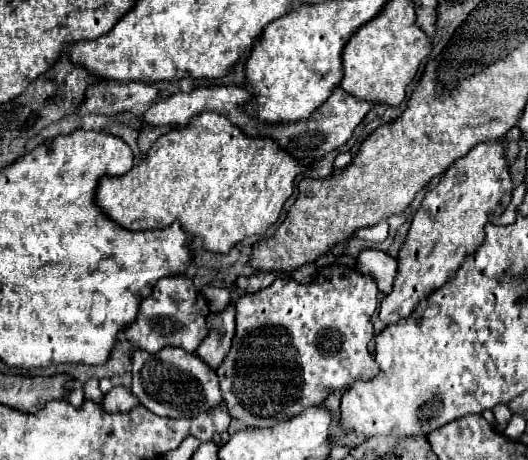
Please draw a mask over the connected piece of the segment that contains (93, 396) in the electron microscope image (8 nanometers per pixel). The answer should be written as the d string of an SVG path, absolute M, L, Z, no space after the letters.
M96 378L84 384L84 398L90 402L96 402L96 404L100 404L104 400L104 394L100 392L99 381Z

